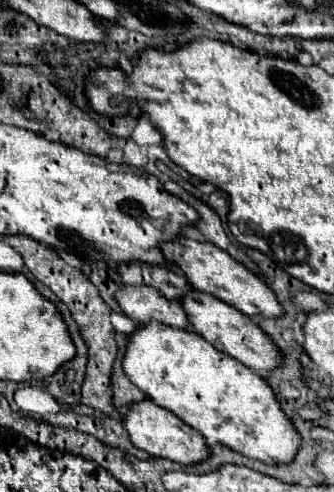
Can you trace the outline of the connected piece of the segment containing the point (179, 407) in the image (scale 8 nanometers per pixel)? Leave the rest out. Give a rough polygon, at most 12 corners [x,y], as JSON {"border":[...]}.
{"border":[[143,324],[123,368],[207,444],[291,464],[269,382],[197,332]]}

